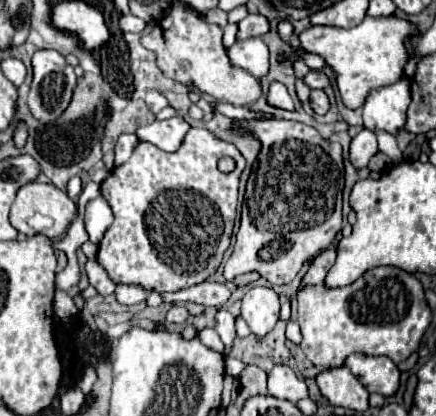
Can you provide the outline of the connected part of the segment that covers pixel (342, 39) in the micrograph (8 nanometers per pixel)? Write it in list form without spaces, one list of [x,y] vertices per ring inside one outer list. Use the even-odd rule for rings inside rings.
[[[366,16],[362,24],[354,28],[334,28],[334,26],[312,26],[304,30],[298,40],[302,50],[320,54],[328,66],[336,72],[338,88],[346,108],[358,108],[364,104],[364,98],[372,88],[390,86],[402,78],[402,68],[406,64],[404,38],[408,34],[416,34],[418,30],[400,18],[372,18]]]

